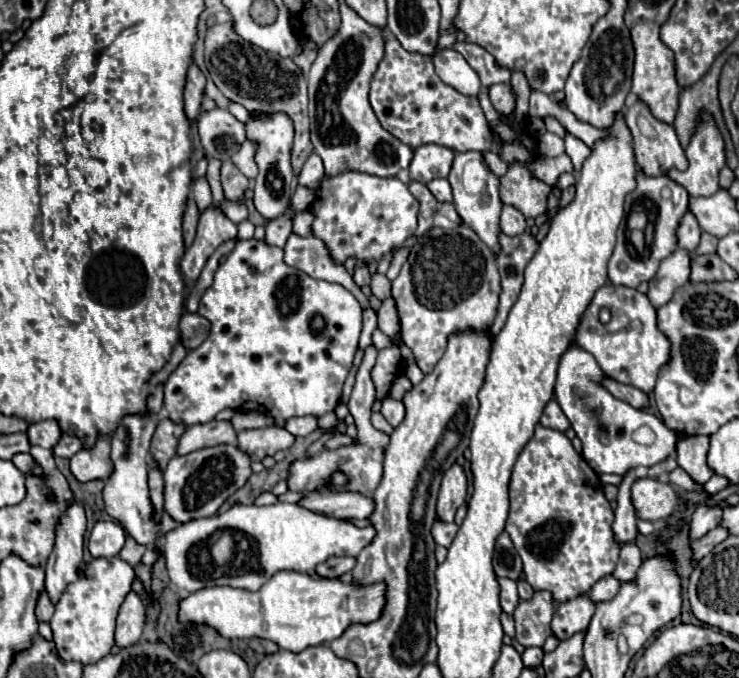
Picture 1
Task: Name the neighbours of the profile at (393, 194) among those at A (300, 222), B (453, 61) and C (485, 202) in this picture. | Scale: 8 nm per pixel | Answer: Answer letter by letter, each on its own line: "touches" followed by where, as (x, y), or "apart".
A: touches (311, 220)
B: apart
C: apart

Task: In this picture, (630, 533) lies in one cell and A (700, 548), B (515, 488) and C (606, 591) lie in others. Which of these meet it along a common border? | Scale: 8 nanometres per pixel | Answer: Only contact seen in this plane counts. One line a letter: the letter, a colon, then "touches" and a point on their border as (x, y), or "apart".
A: apart
B: touches (611, 530)
C: apart

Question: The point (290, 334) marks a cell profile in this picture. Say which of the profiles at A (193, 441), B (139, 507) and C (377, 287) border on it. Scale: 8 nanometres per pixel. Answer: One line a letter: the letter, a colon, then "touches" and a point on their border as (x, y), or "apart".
A: touches (200, 423)
B: touches (163, 397)
C: apart

